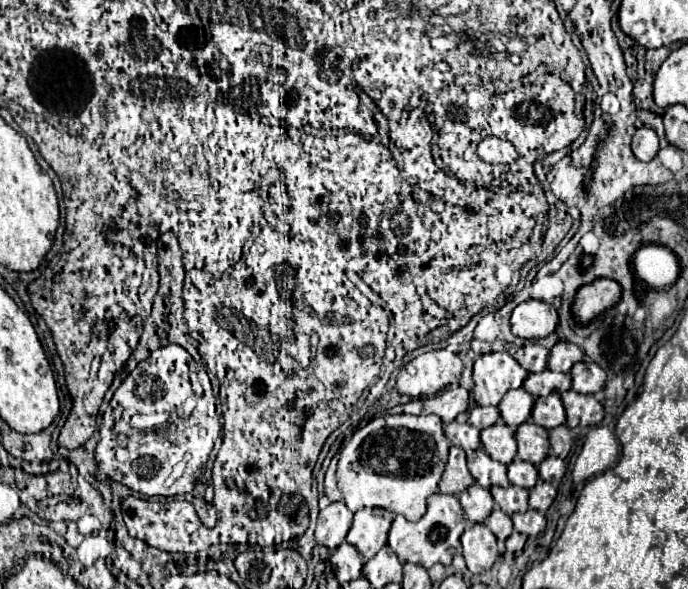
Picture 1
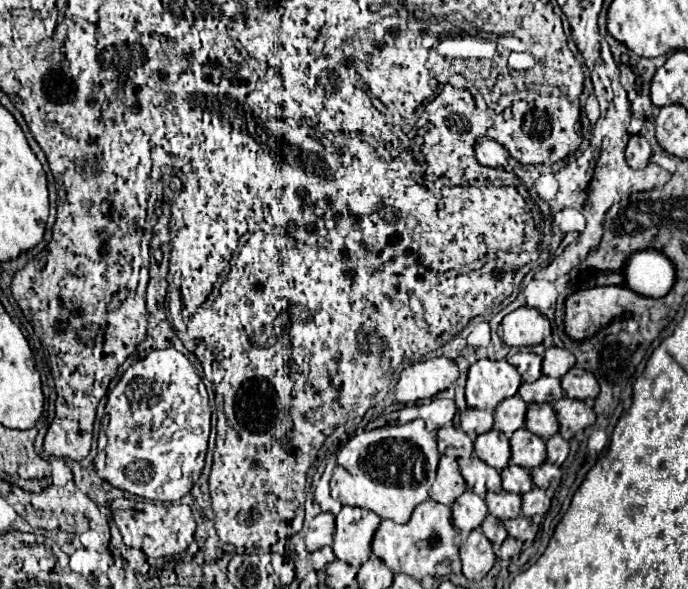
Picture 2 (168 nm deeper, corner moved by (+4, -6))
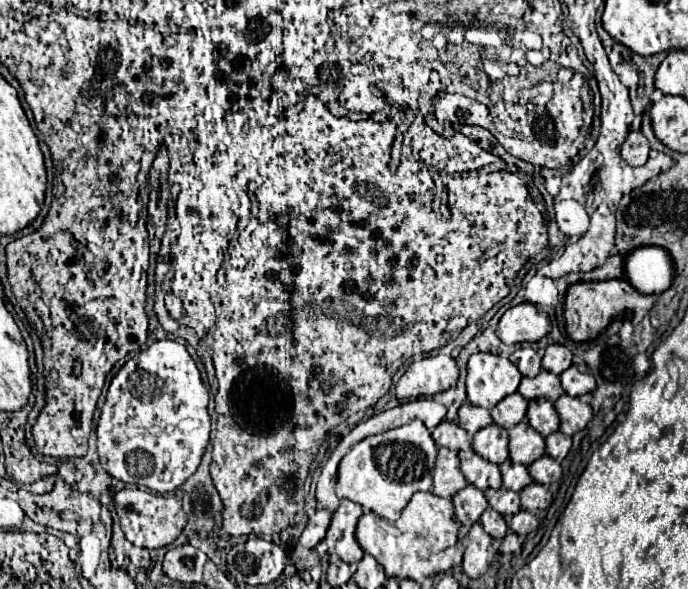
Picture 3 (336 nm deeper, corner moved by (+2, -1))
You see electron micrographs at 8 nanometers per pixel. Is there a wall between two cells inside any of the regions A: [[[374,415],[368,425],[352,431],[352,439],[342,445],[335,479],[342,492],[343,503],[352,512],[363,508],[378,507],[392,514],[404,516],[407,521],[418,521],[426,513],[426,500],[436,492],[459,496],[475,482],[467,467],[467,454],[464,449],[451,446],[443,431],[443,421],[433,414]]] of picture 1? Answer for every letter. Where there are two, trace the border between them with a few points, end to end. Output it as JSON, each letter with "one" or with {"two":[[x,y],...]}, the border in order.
{"A":{"two":[[450,445],[445,466],[437,482],[439,491]]}}

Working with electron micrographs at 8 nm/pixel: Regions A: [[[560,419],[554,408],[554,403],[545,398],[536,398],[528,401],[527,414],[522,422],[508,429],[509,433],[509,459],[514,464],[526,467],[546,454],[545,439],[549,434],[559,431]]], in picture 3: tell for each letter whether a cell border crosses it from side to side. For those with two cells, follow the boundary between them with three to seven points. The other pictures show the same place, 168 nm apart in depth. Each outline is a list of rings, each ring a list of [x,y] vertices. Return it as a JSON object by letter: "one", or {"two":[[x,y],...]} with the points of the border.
{"A":{"two":[[526,418],[526,421],[544,439]]}}

